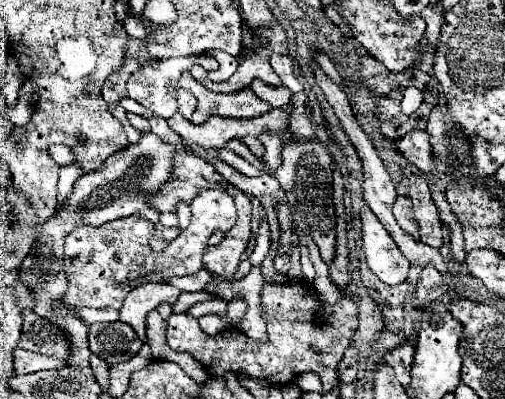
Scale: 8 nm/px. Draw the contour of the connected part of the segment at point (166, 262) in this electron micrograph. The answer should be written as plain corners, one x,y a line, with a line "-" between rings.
225,190
201,192
191,202
191,222
170,244
170,250
153,252
149,238
155,233
155,225
147,218
133,214
103,226
79,226
65,238
63,266
69,286
63,296
63,304
69,308
121,308
125,296
141,284
157,282
167,284
175,276
189,276
203,268
201,254
207,248
207,240
213,232
227,232
235,224
235,204

